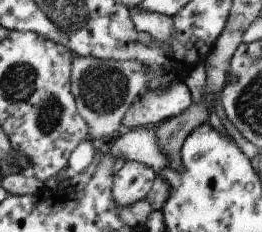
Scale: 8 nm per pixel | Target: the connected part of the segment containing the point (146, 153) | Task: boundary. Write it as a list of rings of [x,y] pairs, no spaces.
[[[136,127],[115,137],[106,154],[110,154],[114,162],[120,157],[124,162],[149,166],[156,175],[168,167],[168,155],[158,148],[154,131],[149,127]]]

